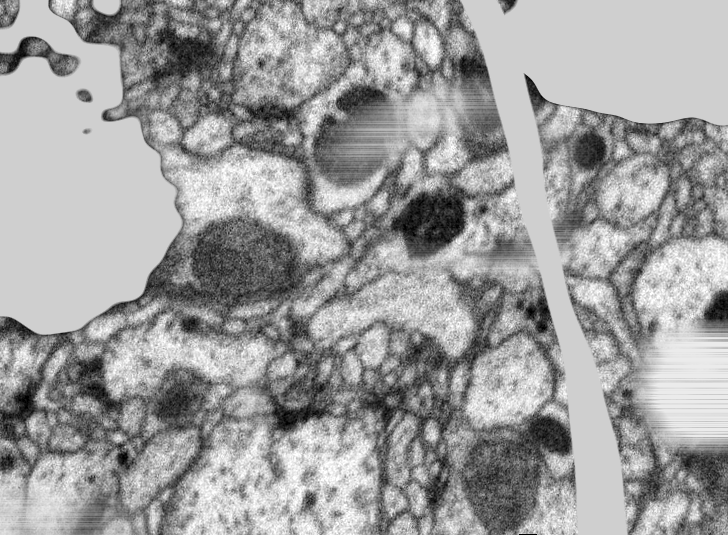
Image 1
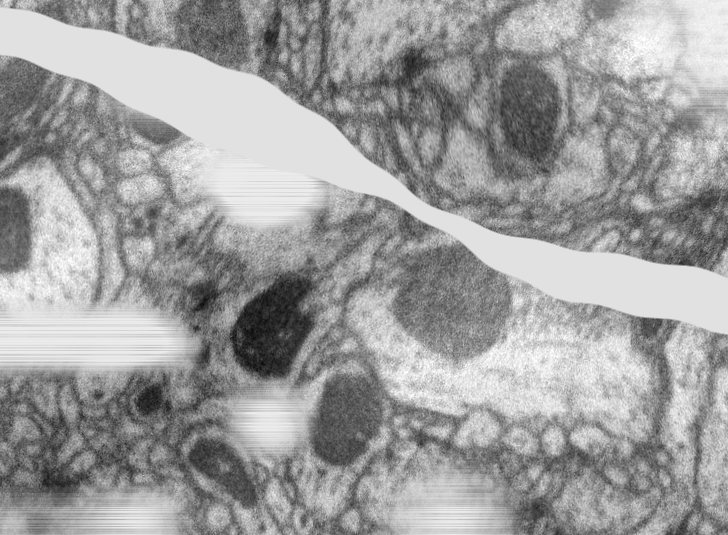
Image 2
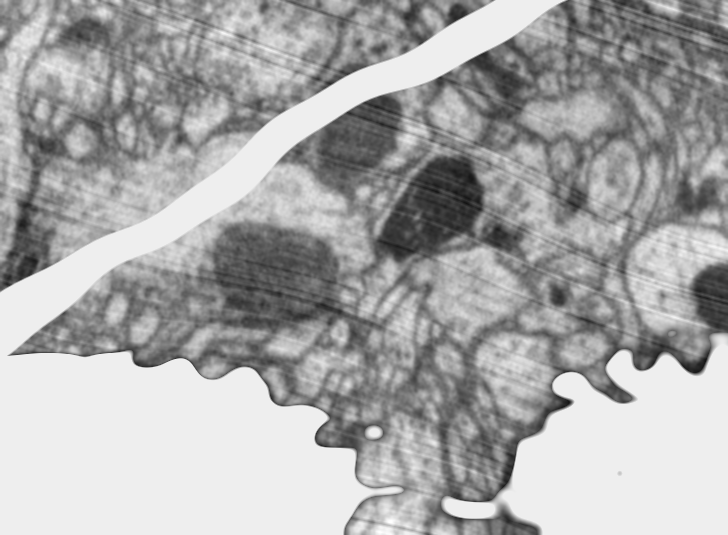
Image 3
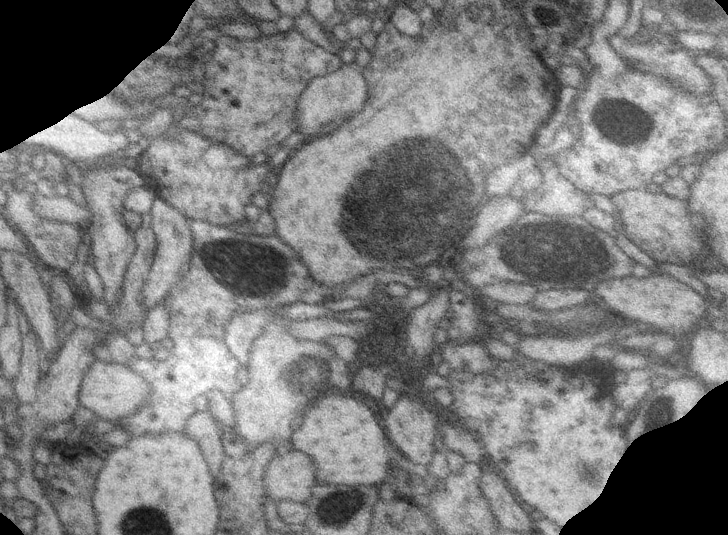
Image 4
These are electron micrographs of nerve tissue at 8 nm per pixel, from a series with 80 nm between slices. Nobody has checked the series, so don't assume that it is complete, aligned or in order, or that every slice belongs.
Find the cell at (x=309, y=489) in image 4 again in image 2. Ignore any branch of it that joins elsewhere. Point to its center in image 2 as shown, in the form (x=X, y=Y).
(x=146, y=187)

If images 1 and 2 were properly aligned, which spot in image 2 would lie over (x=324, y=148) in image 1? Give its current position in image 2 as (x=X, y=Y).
(x=379, y=409)

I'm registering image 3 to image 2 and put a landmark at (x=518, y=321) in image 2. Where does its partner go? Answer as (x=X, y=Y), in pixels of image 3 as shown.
(x=200, y=277)

